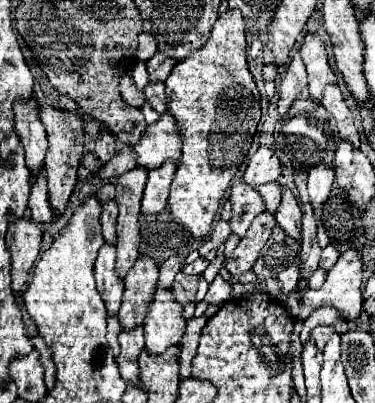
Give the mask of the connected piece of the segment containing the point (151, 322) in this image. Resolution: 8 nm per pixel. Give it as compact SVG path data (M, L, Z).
M158 287L144 323L146 351L152 355L160 355L170 345L178 345L184 329L186 321L182 317L182 305L176 303L172 291Z

